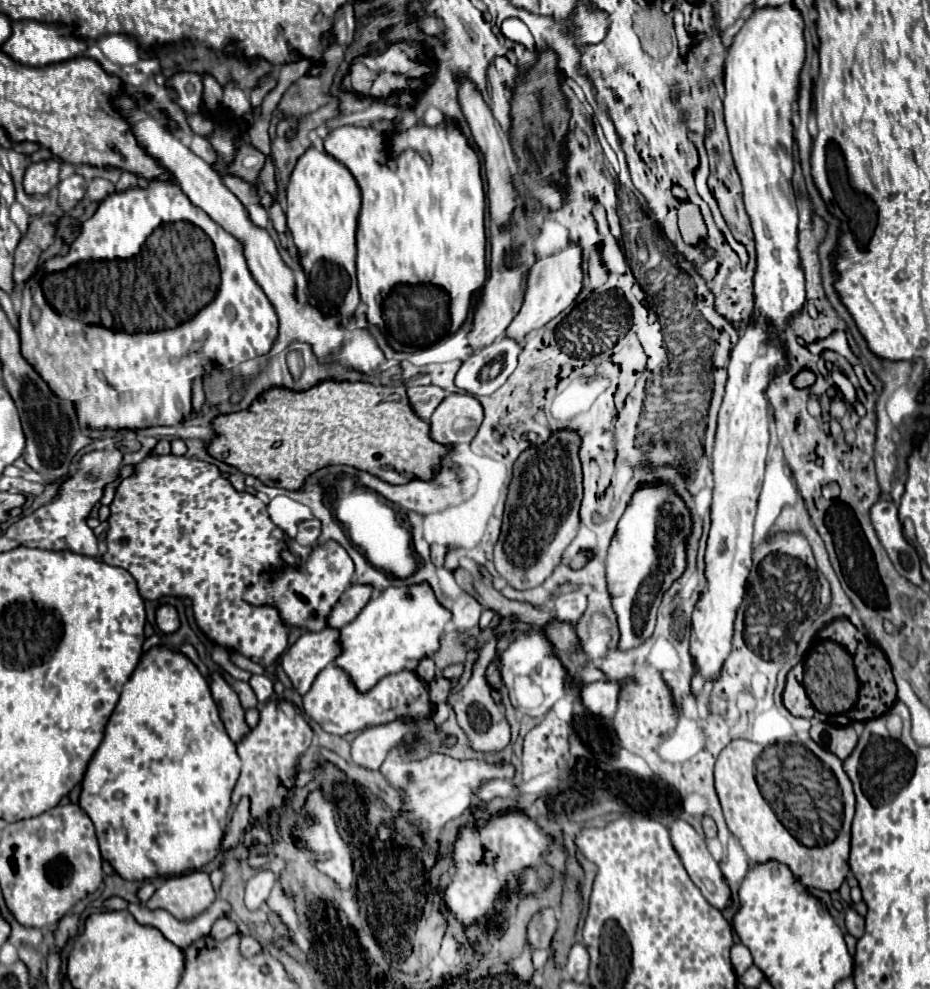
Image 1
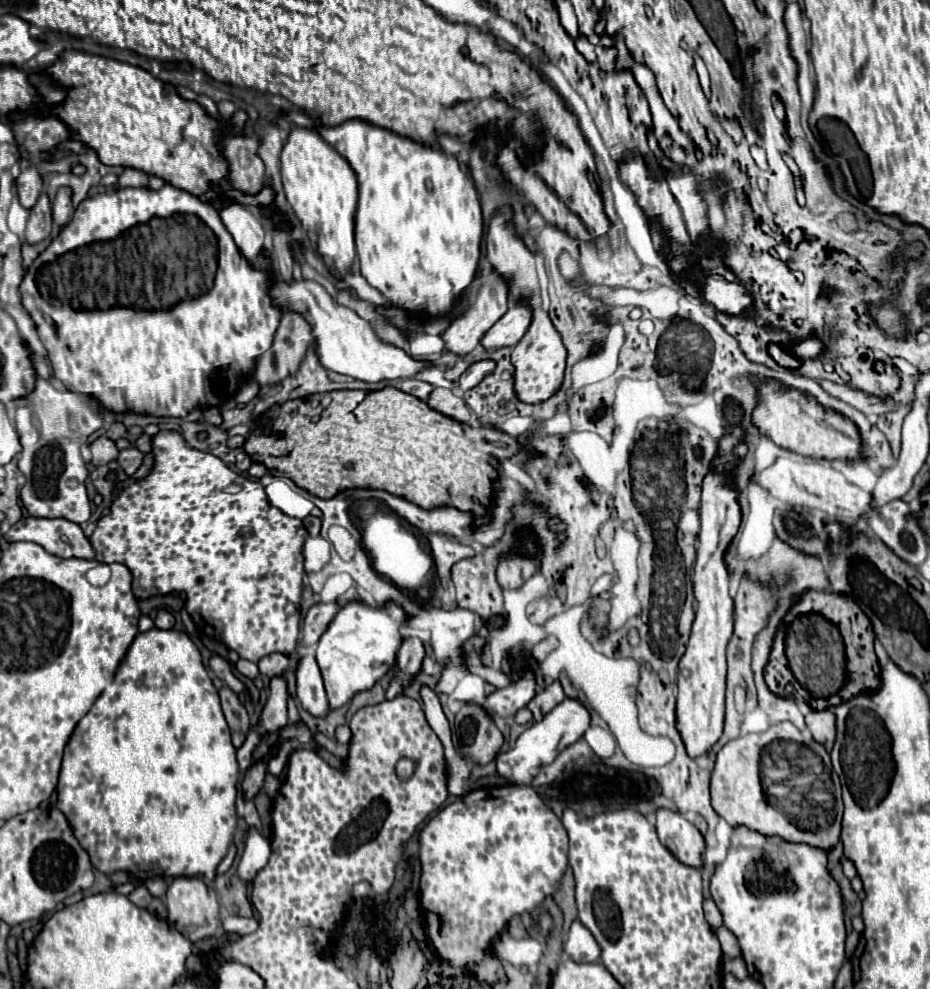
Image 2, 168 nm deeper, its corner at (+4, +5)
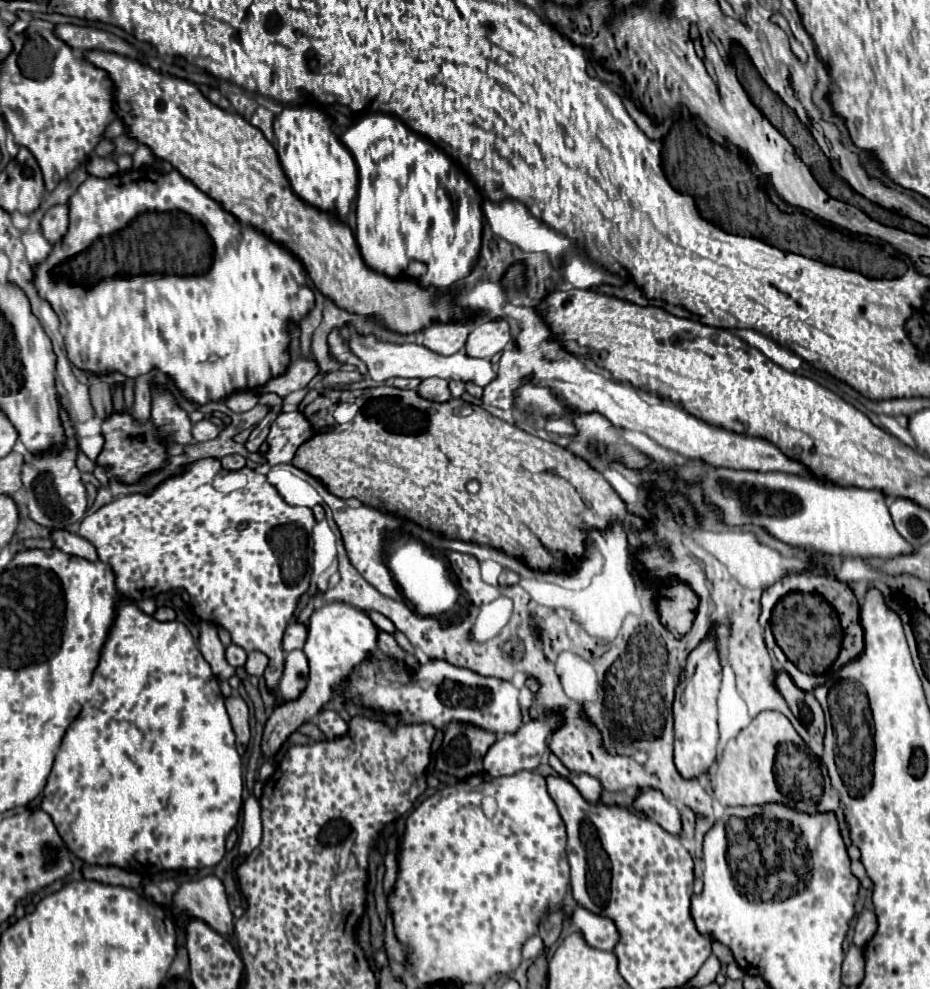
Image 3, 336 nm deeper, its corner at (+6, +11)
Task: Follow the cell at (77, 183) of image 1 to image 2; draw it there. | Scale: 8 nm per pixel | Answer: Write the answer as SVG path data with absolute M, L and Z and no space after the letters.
M60 188L58 196L52 204L52 218L54 218L54 224L60 226L60 228L64 228L68 224L72 212L74 212L72 202L70 202L70 194L72 194L70 188Z

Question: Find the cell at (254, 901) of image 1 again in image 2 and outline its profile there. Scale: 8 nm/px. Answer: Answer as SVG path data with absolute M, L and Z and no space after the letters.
M248 828L246 848L238 864L238 876L244 882L252 882L256 872L266 866L270 858L270 842L260 834L258 828Z

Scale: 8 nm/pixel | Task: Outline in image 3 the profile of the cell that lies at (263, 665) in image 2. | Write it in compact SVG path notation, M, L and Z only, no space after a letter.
M250 652L244 668L252 676L262 676L264 670L266 670L266 666L268 666L268 656L266 654L262 654L262 652Z

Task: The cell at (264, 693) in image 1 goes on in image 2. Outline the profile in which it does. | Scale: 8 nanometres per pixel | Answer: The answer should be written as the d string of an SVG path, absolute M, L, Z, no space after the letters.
M238 660L236 662L236 670L248 678L256 678L258 676L258 666L250 660Z

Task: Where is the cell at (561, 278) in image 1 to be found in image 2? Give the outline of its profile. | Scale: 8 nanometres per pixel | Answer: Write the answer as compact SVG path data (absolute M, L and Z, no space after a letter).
M514 304L510 310L484 334L482 346L486 350L498 350L504 346L516 346L526 334L532 320L532 310L526 304Z

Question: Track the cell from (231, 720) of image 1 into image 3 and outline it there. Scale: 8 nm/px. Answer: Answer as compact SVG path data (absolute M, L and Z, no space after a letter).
M240 696L226 698L226 710L236 734L236 742L240 748L246 748L250 740L250 726L248 726L248 706Z

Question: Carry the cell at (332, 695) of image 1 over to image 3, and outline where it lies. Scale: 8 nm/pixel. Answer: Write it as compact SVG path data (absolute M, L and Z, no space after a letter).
M292 650L286 654L284 674L278 684L278 690L284 700L296 700L308 684L308 658L302 650Z

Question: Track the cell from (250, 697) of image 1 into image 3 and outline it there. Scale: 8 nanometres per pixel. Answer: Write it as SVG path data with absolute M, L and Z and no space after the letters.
M202 622L200 624L200 652L202 656L206 658L206 662L210 664L212 672L222 680L222 678L232 678L234 676L234 668L226 662L226 656L224 656L224 646L218 638L218 632L216 632L216 626L214 624L208 624L208 622Z

